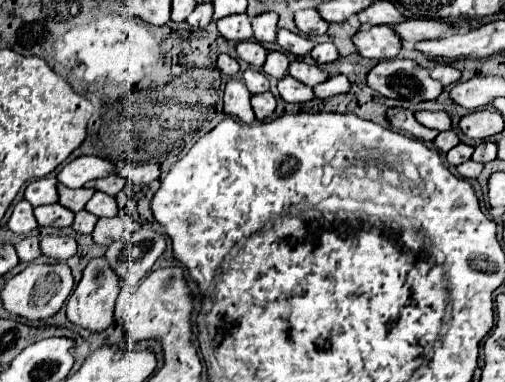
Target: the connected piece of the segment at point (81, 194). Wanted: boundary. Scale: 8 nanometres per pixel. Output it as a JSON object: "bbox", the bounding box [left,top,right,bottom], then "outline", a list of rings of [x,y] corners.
{"bbox":[59,184,95,212],"outline":[[[59,184],[59,204],[73,210],[73,212],[81,212],[87,204],[87,200],[93,196],[95,192],[91,192],[89,188],[79,188],[79,190],[71,190],[63,184]]]}

